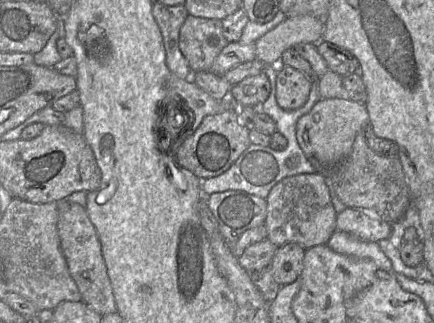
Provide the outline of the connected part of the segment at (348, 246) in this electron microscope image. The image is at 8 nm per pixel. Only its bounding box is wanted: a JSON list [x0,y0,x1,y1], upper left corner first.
[326,230,394,274]

